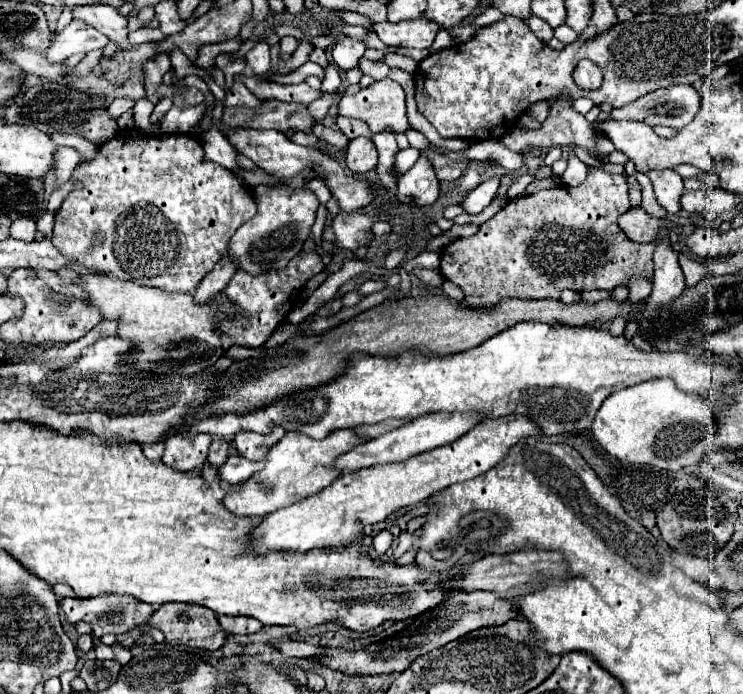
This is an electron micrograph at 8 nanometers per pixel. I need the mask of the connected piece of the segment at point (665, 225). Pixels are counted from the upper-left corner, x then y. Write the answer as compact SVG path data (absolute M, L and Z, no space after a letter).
M639 205L639 207L631 207L627 213L619 217L619 227L633 241L649 243L649 241L655 241L663 229L673 229L677 227L677 223L673 223L667 217L653 217Z

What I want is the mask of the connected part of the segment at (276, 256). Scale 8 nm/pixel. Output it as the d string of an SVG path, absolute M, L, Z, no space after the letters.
M257 185L253 189L253 197L259 203L257 215L235 231L235 235L229 239L229 251L225 257L237 263L237 269L249 275L261 275L273 269L283 269L283 265L299 255L303 243L311 235L311 225L315 221L319 201L305 187L271 189L267 185Z

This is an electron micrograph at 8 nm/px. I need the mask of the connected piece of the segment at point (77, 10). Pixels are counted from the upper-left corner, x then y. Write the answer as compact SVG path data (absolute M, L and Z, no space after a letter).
M79 5L71 9L73 19L85 21L103 35L107 35L111 41L117 41L121 49L131 47L127 43L127 19L119 15L119 11L111 5Z

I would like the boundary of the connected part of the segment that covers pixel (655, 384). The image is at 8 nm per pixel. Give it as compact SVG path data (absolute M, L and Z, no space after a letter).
M655 379L615 391L607 397L593 419L591 433L617 461L679 471L699 463L701 455L713 447L713 407L715 405L703 401L703 397L679 393L671 379Z

